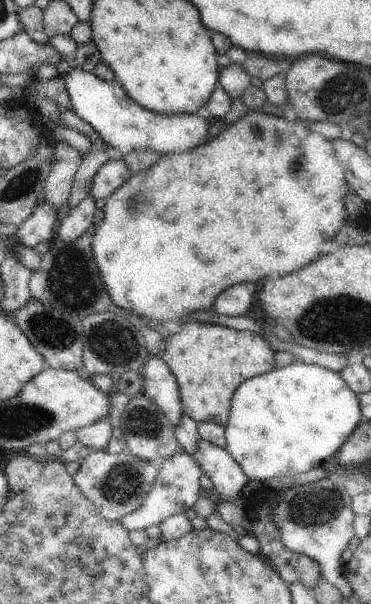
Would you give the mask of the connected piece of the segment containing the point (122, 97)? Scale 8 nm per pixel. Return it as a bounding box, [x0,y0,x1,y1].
[61,65,211,157]

